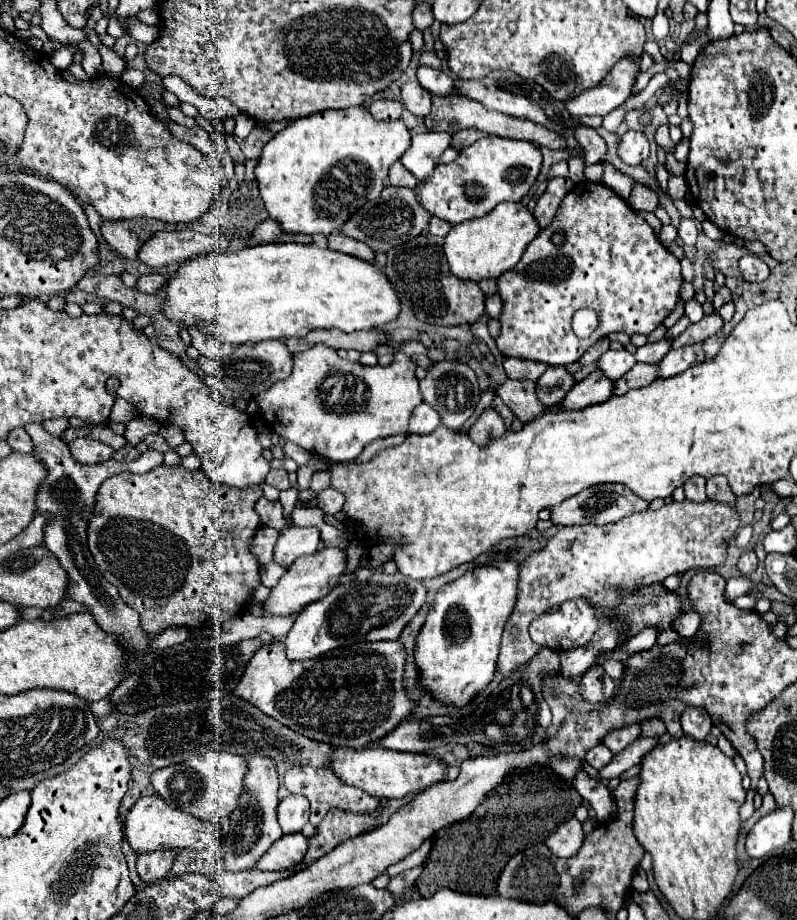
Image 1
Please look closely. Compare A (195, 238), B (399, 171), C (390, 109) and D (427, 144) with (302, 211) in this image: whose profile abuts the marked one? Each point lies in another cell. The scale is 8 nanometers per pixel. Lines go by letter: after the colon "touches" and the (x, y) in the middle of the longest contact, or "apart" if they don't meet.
A: apart
B: touches (389, 169)
C: touches (379, 119)
D: touches (406, 149)

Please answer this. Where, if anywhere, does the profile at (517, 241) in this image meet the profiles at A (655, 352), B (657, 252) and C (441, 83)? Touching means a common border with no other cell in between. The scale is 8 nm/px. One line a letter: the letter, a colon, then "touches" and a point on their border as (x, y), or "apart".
A: apart
B: touches (520, 256)
C: apart

